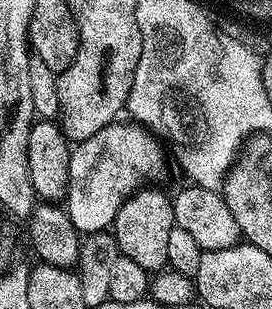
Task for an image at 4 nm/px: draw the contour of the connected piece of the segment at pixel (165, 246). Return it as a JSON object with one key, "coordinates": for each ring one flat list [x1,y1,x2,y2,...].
{"coordinates":[[140,187,138,190,132,192,118,208,114,209,115,228,113,227,113,235,122,255,133,258,133,262,137,262,137,266,144,268,149,274,155,274,168,267,167,251,169,250,171,233,176,231,177,228,175,223,177,208,176,205,171,205,170,198,161,189,145,187]]}

